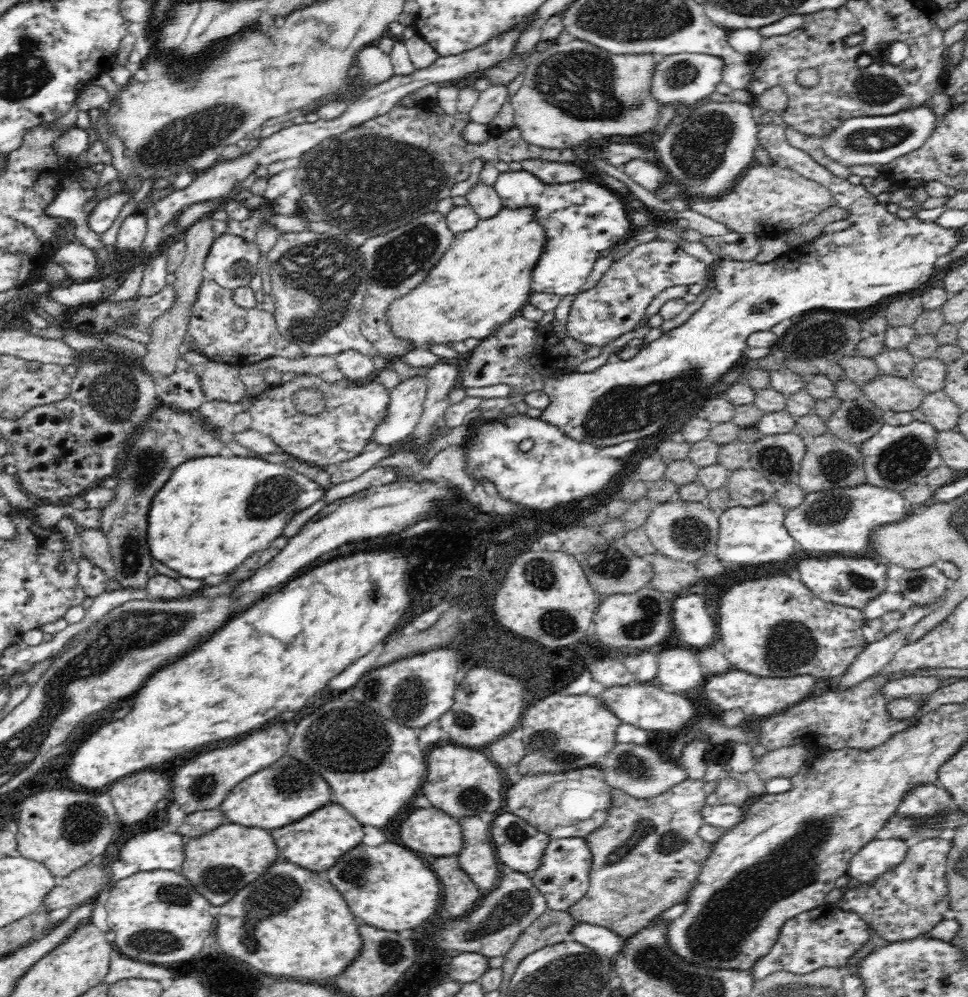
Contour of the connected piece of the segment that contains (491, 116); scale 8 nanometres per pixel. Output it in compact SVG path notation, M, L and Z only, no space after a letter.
M494 83L484 90L478 98L476 105L468 113L470 122L491 127L501 108L510 103L512 95L508 89L508 83Z

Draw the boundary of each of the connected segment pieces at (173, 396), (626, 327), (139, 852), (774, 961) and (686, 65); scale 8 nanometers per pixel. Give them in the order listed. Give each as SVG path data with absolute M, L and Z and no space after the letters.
M179 357L174 374L155 380L158 400L187 412L197 411L204 400L208 400L197 377L200 371L199 366L188 365Z
M654 239L637 244L622 258L612 262L592 288L573 295L567 316L568 334L582 343L606 345L633 330L652 299L662 290L678 284L703 284L712 281L713 266L688 256L676 243Z
M166 828L129 838L118 850L118 860L140 866L139 871L178 870L187 838Z
M824 903L784 922L770 952L758 958L750 972L756 981L781 971L802 977L823 967L843 969L852 953L868 942L869 936L867 922L858 913Z
M676 54L661 57L652 80L654 95L663 106L674 104L676 101L681 102L683 106L694 104L715 91L716 85L722 81L724 66L726 63L722 58L710 54Z

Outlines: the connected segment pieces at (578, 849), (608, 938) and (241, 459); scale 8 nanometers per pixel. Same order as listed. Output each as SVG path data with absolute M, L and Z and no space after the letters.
M583 838L551 839L543 850L539 867L530 874L535 887L542 893L548 910L565 911L589 889L591 852Z
M583 922L574 923L570 930L571 941L592 948L598 954L606 955L611 960L618 956L626 939L607 930L603 926Z
M231 455L194 458L178 466L170 482L154 498L148 518L148 542L152 556L182 576L196 580L226 574L254 552L266 550L274 538L281 536L286 524L298 511L324 498L326 491L326 488L282 464L266 462L257 457Z

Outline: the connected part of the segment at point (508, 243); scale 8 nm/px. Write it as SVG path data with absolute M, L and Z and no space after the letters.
M532 206L502 207L493 217L481 218L472 230L455 235L450 248L446 250L446 256L430 270L426 281L404 298L394 300L388 308L386 318L394 335L410 339L420 349L427 348L430 343L447 345L454 340L482 340L520 314L521 308L529 302L533 292L532 272L547 248L546 229L540 222L536 222L536 210L538 208Z

